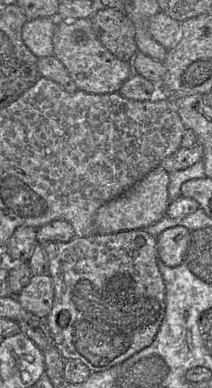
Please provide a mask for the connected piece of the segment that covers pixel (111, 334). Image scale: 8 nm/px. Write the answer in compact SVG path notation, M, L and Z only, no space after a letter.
M143 229L93 234L44 245L54 299L45 322L62 357L85 364L91 372L108 370L151 345L165 316L165 284L157 265L157 239Z

